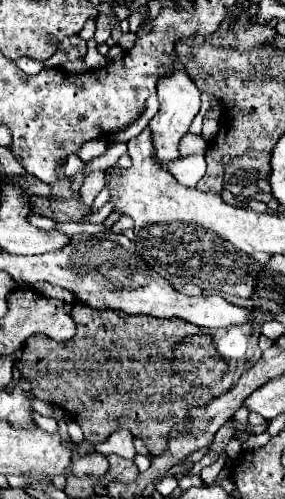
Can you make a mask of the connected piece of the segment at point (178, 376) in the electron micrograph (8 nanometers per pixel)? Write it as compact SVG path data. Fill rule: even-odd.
M74 303L72 319L76 321L72 343L58 343L46 335L30 337L22 349L18 371L32 385L36 399L64 409L82 427L88 443L104 443L116 429L128 429L146 443L152 455L160 455L168 443L168 431L176 423L188 423L184 409L222 395L260 359L250 325L216 331L196 327L180 343L168 343L168 339L144 335L144 321L150 321L150 315L96 311Z

